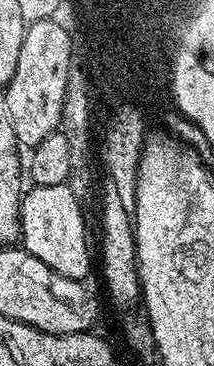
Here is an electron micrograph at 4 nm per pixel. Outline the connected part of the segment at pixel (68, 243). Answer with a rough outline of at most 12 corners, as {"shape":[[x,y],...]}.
{"shape":[[67,183],[28,189],[21,247],[57,274],[91,268],[80,197]]}

